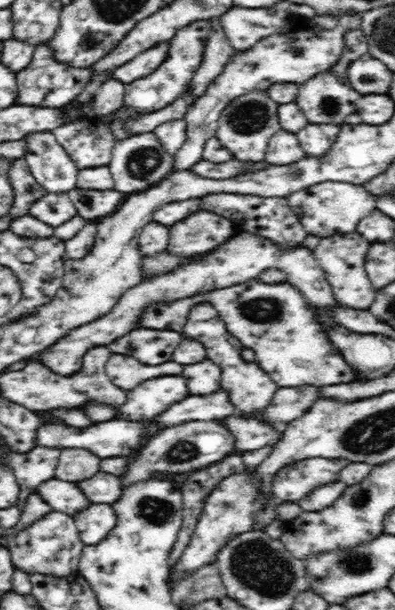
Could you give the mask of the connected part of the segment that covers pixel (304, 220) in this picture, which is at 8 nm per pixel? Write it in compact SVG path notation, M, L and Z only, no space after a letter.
M323 182L289 195L289 205L307 234L320 238L333 236L333 233L356 231L358 223L375 209L375 196L367 193L363 186L345 182Z

